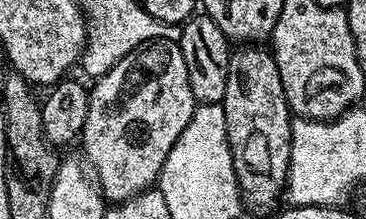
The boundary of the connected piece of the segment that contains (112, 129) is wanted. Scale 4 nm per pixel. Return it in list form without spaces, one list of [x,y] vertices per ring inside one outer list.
[[[167,39],[151,40],[126,53],[108,73],[91,85],[87,102],[84,126],[78,133],[78,140],[84,143],[82,153],[91,157],[99,169],[94,180],[108,202],[132,200],[159,181],[167,155],[174,142],[178,142],[178,134],[186,130],[186,122],[190,122],[197,107],[180,45]]]

